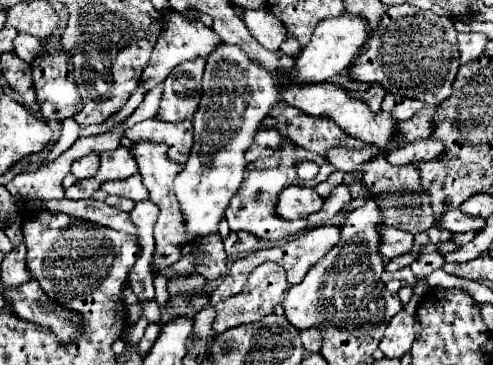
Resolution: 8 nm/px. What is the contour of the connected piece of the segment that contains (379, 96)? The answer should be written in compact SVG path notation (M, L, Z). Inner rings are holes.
M371 83L367 91L347 91L349 95L365 101L373 113L381 113L381 101L385 99L387 95L387 89L383 85L377 85L377 83Z

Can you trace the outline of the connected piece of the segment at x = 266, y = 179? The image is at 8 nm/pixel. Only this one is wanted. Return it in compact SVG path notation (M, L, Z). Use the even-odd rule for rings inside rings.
M281 155L281 157L267 157L267 159L257 159L253 163L247 165L245 169L245 181L241 183L241 189L233 195L233 201L229 203L227 213L225 213L225 219L229 223L229 229L231 231L247 231L247 233L253 233L259 241L263 243L277 243L285 237L291 235L293 237L299 237L301 233L305 233L307 229L307 219L297 219L297 221L285 221L283 217L277 217L277 197L279 193L289 187L289 185L303 185L303 187L315 187L320 182L325 181L327 177L333 171L335 167L329 162L325 161L323 157L319 157L319 172L311 181L301 181L297 177L297 161L289 159L287 161L287 155Z

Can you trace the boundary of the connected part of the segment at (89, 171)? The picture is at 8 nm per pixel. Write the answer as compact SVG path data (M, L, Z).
M89 153L71 165L71 175L77 179L85 179L85 177L93 177L97 169L99 169L99 155Z

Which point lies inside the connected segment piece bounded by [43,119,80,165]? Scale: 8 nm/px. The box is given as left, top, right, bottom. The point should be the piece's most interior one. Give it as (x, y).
(69, 134)

